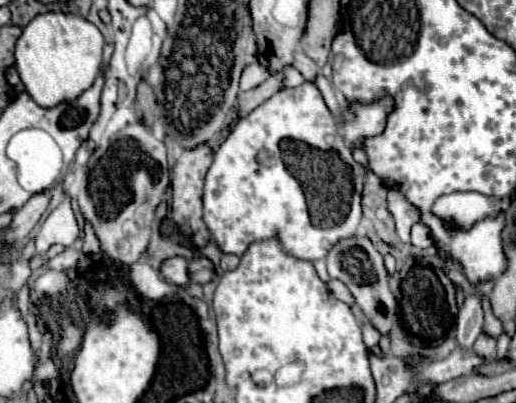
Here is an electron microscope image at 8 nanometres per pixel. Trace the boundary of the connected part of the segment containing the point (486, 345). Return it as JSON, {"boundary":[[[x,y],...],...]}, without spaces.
{"boundary":[[[482,334],[476,342],[474,342],[474,350],[484,356],[486,360],[494,360],[496,358],[496,338]]]}

